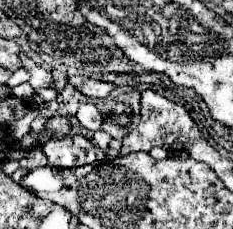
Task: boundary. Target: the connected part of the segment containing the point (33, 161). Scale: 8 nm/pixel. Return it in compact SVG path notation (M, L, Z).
M37 147L37 149L29 151L29 153L27 153L27 157L23 157L23 159L19 161L19 165L31 171L31 169L35 169L35 167L43 167L43 165L47 165L47 159L45 159L43 151Z

